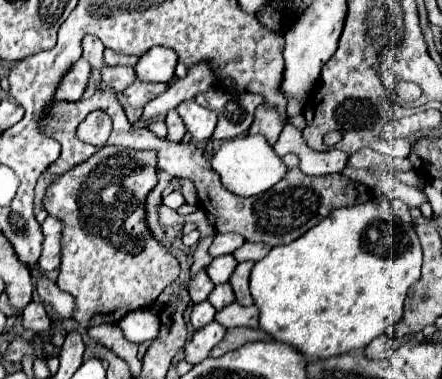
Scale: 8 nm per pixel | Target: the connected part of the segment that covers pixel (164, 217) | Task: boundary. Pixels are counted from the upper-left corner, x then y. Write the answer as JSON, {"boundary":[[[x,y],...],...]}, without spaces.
{"boundary":[[[161,204],[159,208],[157,208],[157,214],[159,214],[159,222],[161,222],[161,226],[167,226],[167,228],[171,228],[171,226],[177,226],[177,224],[185,224],[187,222],[187,216],[183,218],[183,216],[179,216],[175,210],[171,210],[171,208],[167,208],[165,204]]]}

